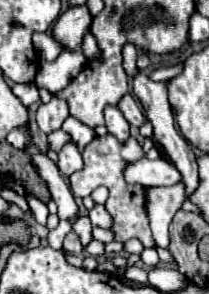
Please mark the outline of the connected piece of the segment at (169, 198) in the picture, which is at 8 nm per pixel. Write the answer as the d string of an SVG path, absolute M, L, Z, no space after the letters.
M179 180L173 186L153 186L147 190L147 212L151 220L151 232L157 246L169 246L169 224L173 214L185 200L185 184Z

